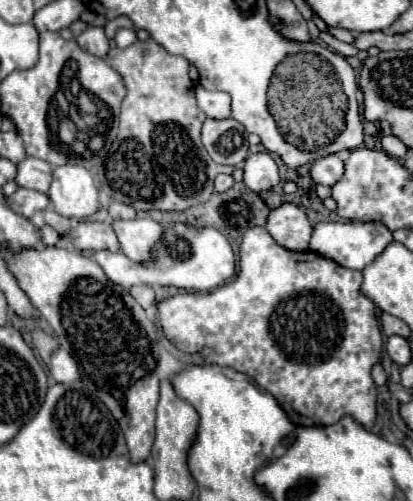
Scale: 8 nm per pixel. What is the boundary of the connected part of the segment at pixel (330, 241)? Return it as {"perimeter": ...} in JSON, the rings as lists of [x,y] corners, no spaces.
{"perimeter":[[[318,222],[314,224],[308,248],[336,264],[352,270],[362,270],[370,264],[388,244],[392,242],[392,232],[380,222]]]}

